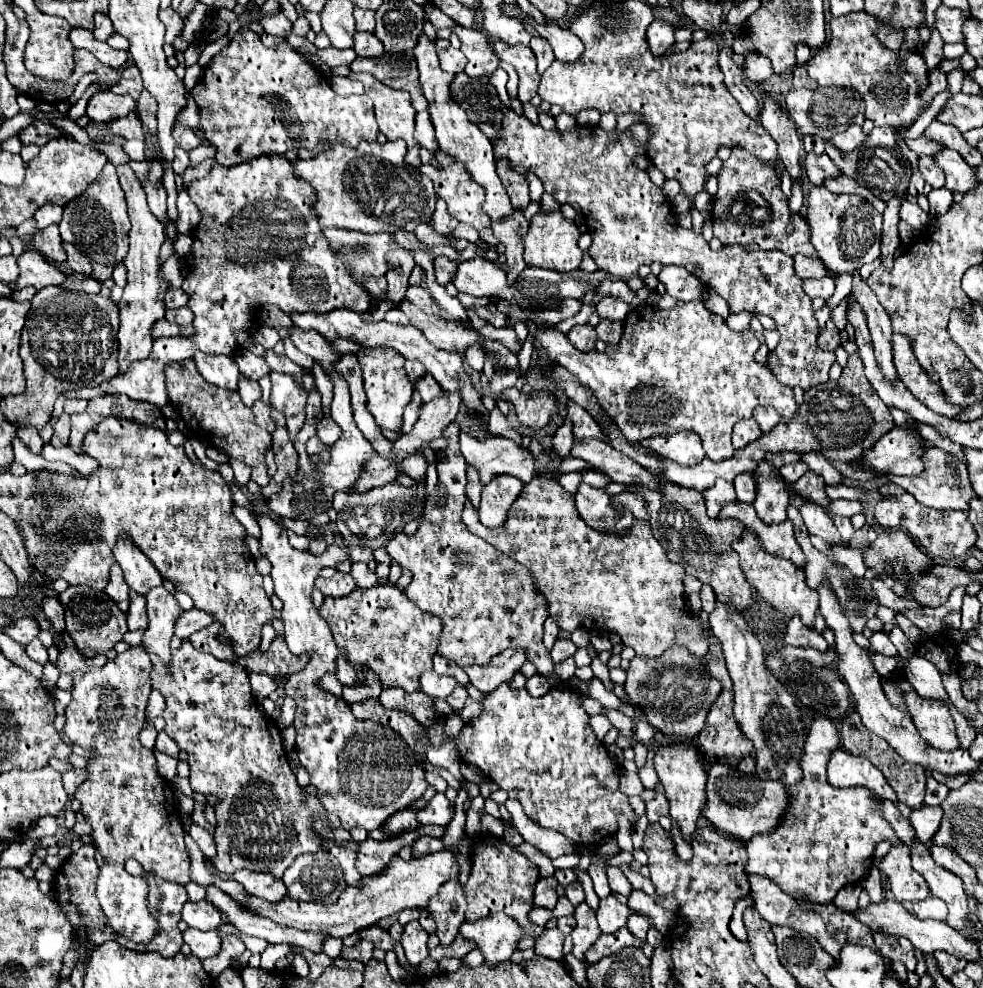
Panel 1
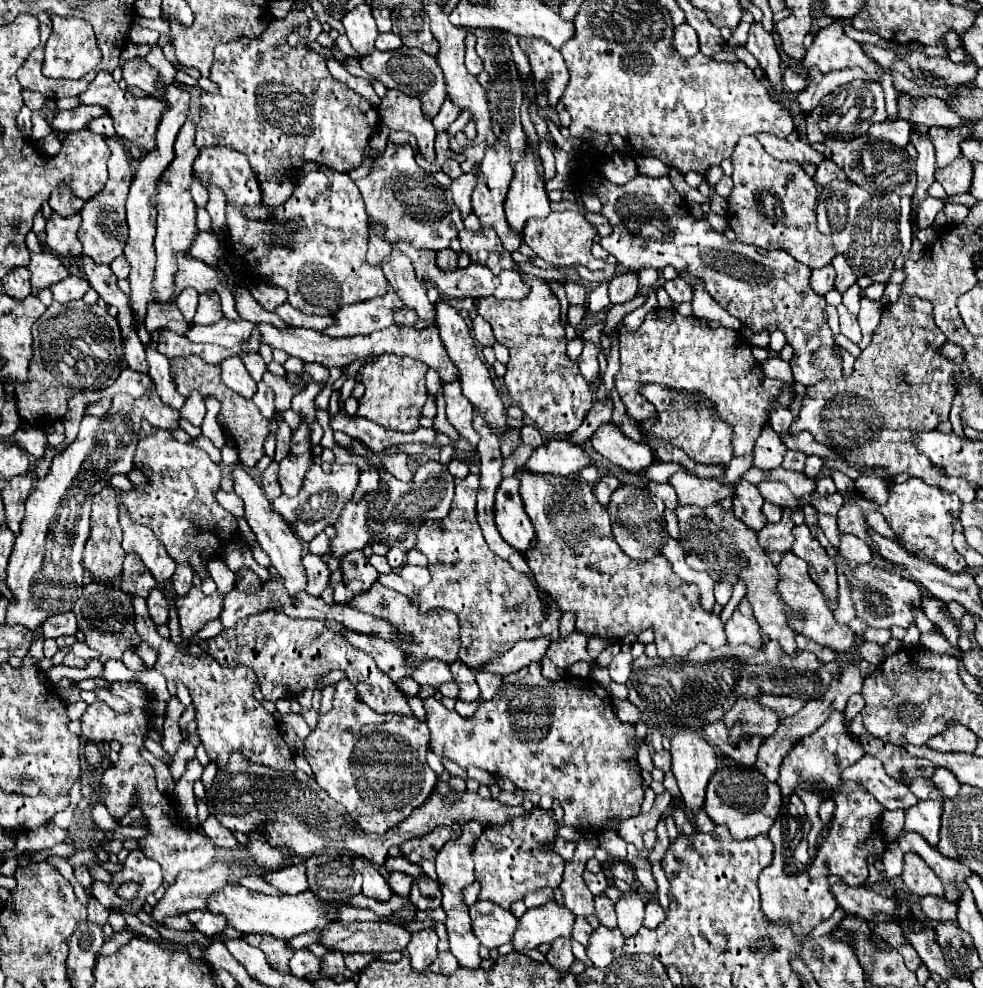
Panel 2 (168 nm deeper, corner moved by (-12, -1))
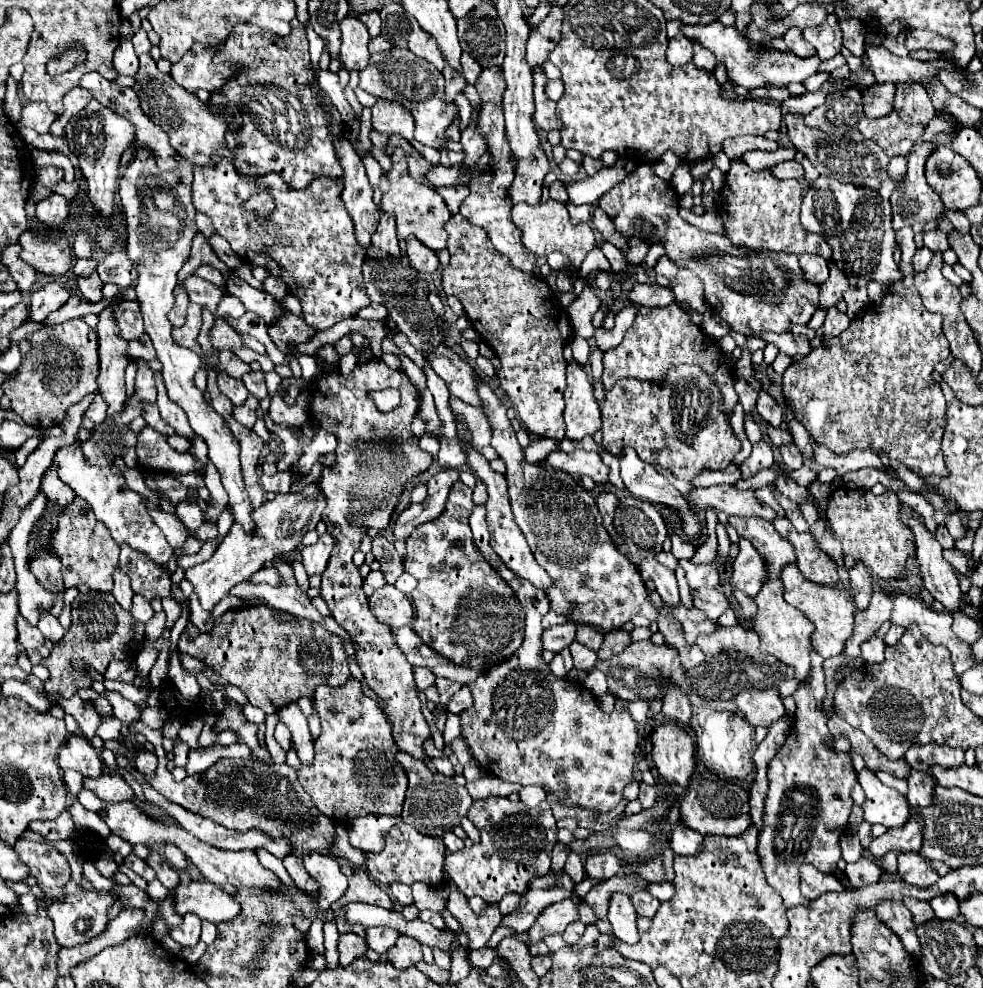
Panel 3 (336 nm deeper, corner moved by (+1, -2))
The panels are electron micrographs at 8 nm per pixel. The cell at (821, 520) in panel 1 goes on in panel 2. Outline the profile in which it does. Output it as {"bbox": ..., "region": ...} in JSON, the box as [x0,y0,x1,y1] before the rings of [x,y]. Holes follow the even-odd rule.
{"bbox":[838,534,872,564],"region":[[[840,534],[840,548],[838,554],[850,564],[870,564],[872,562],[872,550],[866,542],[862,542],[860,538],[852,536],[852,534]]]}

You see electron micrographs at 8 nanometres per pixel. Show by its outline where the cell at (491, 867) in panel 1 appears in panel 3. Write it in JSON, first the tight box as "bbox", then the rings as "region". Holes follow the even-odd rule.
{"bbox":[445,795,557,903],"region":[[[489,795],[485,799],[473,801],[467,817],[479,829],[481,843],[445,857],[445,869],[451,877],[451,881],[463,891],[465,897],[479,895],[487,903],[499,903],[507,893],[523,895],[527,891],[527,883],[535,875],[545,875],[551,869],[551,851],[557,843],[557,825],[555,825],[557,821],[555,821],[551,805],[547,801],[543,801],[531,809],[521,801],[509,801],[507,797]]]}

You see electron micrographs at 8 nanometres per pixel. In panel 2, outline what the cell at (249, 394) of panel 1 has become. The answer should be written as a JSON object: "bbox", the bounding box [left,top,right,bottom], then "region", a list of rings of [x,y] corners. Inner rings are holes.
{"bbox":[252,382,276,420],"region":[[[258,382],[258,390],[252,396],[252,402],[258,406],[258,410],[260,410],[260,414],[264,418],[270,420],[274,416],[274,412],[276,412],[276,408],[274,408],[274,392],[264,382]]]}

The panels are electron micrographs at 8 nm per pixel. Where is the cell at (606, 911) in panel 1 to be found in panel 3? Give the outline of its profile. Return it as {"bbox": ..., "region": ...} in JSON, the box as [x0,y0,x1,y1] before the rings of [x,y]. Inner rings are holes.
{"bbox":[609,893,639,945],"region":[[[623,893],[613,895],[609,903],[609,923],[613,925],[613,933],[619,941],[631,943],[631,945],[639,941],[635,921],[637,921],[637,913],[631,899]]]}

